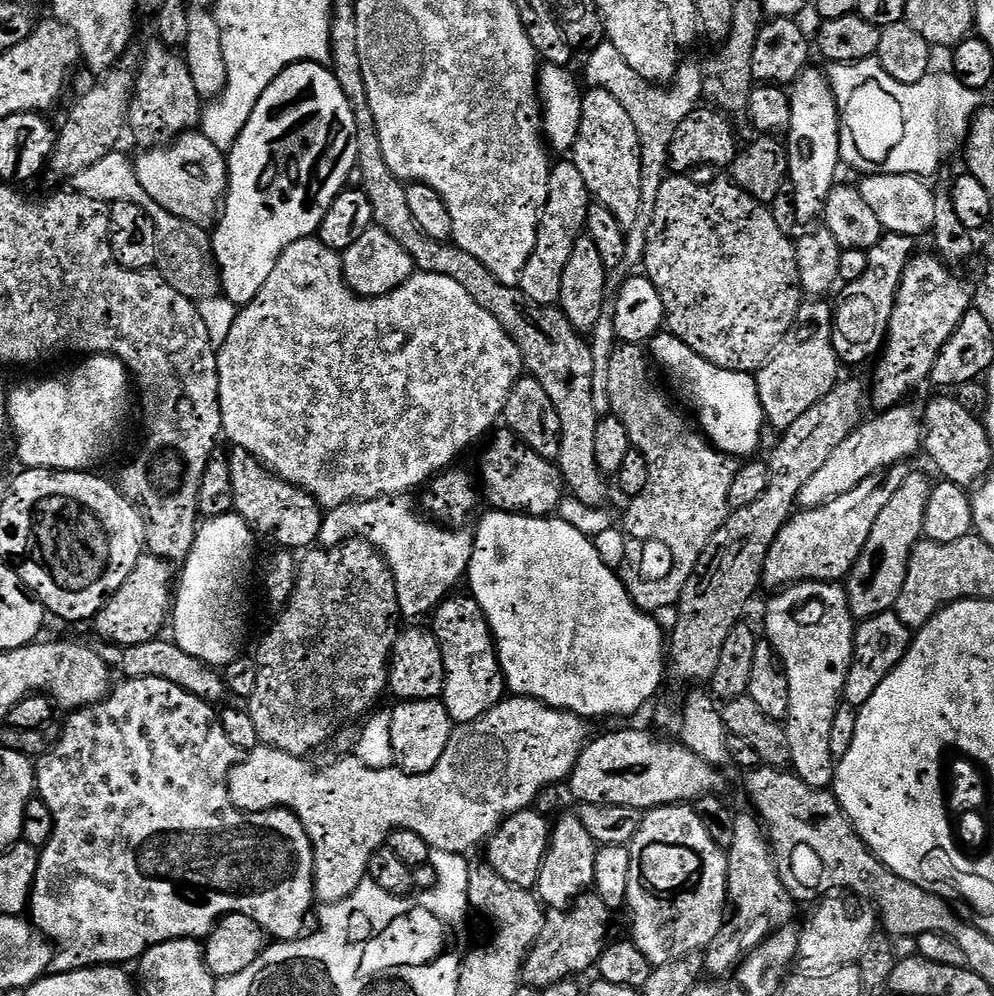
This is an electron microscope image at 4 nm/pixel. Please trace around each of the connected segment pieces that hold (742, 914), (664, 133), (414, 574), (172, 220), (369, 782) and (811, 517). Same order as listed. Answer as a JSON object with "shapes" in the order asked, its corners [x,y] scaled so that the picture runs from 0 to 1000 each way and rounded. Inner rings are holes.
{"shapes":[[[[756,814],[753,815],[740,819],[738,845],[730,853],[735,916],[710,956],[711,975],[720,980],[727,976],[735,977],[749,963],[748,948],[754,948],[752,951],[757,954],[766,951],[772,945],[769,943],[780,932],[787,931],[801,916],[802,905],[791,894],[791,890],[785,885],[785,879],[781,877],[781,864],[777,862],[777,852],[768,826]]],[[[604,44],[595,49],[591,56],[592,65],[588,68],[588,76],[593,80],[591,83],[610,90],[610,94],[618,94],[618,98],[626,102],[626,110],[634,114],[638,131],[642,131],[646,159],[646,201],[642,207],[639,232],[648,235],[651,234],[652,224],[658,219],[658,203],[662,203],[662,191],[673,172],[672,152],[674,143],[678,143],[678,131],[686,127],[686,118],[702,107],[708,95],[708,70],[703,63],[685,63],[679,78],[671,86],[665,86],[634,70],[634,66],[630,66],[630,58],[626,58],[616,44]]],[[[410,496],[381,498],[375,502],[353,502],[339,510],[331,510],[325,515],[326,523],[322,529],[321,541],[321,545],[328,550],[345,546],[346,543],[355,541],[355,539],[375,546],[392,568],[400,592],[402,617],[406,620],[427,617],[430,619],[439,607],[458,591],[455,589],[462,582],[464,585],[470,579],[477,541],[474,533],[463,534],[467,532],[460,532],[458,529],[448,528],[446,525],[436,524],[430,517],[424,516],[421,510],[421,515],[419,515],[419,510],[414,507],[414,500]]],[[[118,151],[107,155],[103,163],[95,163],[82,175],[71,178],[71,192],[81,193],[96,201],[104,201],[106,205],[112,207],[119,203],[135,203],[151,215],[155,223],[155,231],[159,231],[159,259],[157,269],[161,276],[179,291],[188,301],[200,303],[207,299],[215,299],[222,296],[221,292],[221,268],[217,265],[217,260],[213,254],[213,238],[209,229],[201,229],[195,223],[187,223],[171,211],[163,211],[155,199],[143,191],[143,183],[139,183],[139,175],[134,158],[128,157],[124,151]]],[[[512,698],[510,701],[504,703],[501,709],[497,709],[493,714],[485,716],[479,723],[473,723],[456,730],[453,745],[449,745],[449,757],[445,757],[445,761],[441,761],[441,769],[437,769],[437,773],[433,773],[424,779],[413,779],[410,775],[404,775],[397,769],[385,771],[384,773],[376,773],[372,769],[368,769],[356,757],[350,757],[350,759],[344,760],[343,763],[338,763],[335,767],[328,768],[321,775],[320,772],[313,771],[309,767],[311,765],[309,762],[297,759],[291,755],[285,755],[279,751],[263,749],[248,756],[244,760],[245,764],[242,767],[241,764],[234,766],[233,770],[229,772],[229,803],[239,813],[243,813],[244,815],[273,815],[280,811],[292,812],[304,825],[304,829],[314,846],[318,904],[323,909],[344,906],[350,899],[356,898],[361,888],[368,883],[372,857],[376,857],[376,853],[387,850],[391,837],[397,831],[416,833],[416,837],[425,837],[425,841],[429,841],[432,852],[440,851],[441,853],[449,853],[450,855],[471,857],[474,851],[479,851],[482,847],[484,850],[484,848],[490,845],[503,832],[504,827],[512,819],[534,812],[537,801],[540,800],[547,790],[562,788],[562,783],[570,784],[574,780],[575,770],[579,767],[579,763],[582,761],[588,748],[594,742],[592,727],[593,724],[589,720],[579,719],[575,715],[566,715],[563,711],[552,711],[551,708],[546,707],[543,703],[538,703],[532,699]]],[[[912,465],[897,466],[886,474],[875,476],[871,484],[863,484],[855,496],[831,504],[828,510],[810,510],[798,516],[771,556],[768,589],[788,592],[811,582],[845,584],[852,580],[871,548],[871,540],[875,540],[875,532],[879,532],[883,516],[887,516],[895,500],[899,500],[907,484],[911,484],[914,473]]]]}

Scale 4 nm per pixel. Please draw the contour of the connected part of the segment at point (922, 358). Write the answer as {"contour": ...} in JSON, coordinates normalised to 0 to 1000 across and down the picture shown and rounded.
{"contour":[[[919,256],[914,261],[911,271],[905,280],[905,290],[901,296],[901,306],[897,312],[897,318],[893,324],[893,336],[891,344],[880,362],[881,374],[875,382],[875,406],[881,412],[892,412],[910,405],[909,402],[929,382],[933,383],[938,376],[938,368],[952,343],[956,343],[956,335],[964,331],[964,323],[979,308],[980,289],[974,286],[966,277],[961,277],[959,270],[946,259],[938,257]]]}

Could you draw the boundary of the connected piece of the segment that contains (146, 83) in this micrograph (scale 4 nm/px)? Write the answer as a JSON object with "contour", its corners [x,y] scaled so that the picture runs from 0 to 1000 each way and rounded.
{"contour":[[[157,42],[149,53],[144,53],[143,63],[139,69],[137,78],[137,91],[133,93],[133,110],[131,113],[131,133],[145,144],[145,147],[153,147],[158,144],[157,137],[162,137],[162,142],[169,143],[174,139],[196,130],[201,123],[203,115],[203,98],[199,90],[195,90],[195,78],[191,78],[191,70],[184,55],[180,51],[166,48],[164,44]]]}

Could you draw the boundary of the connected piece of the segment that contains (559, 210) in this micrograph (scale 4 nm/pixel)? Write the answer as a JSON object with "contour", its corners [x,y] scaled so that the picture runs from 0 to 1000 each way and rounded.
{"contour":[[[567,159],[564,165],[555,165],[553,187],[549,207],[543,213],[543,222],[539,232],[537,251],[529,263],[529,271],[525,271],[525,279],[521,286],[525,295],[538,305],[548,307],[562,306],[565,295],[565,275],[569,272],[569,263],[573,263],[573,255],[577,252],[577,243],[589,236],[588,224],[592,218],[594,198],[586,174],[574,160]]]}

